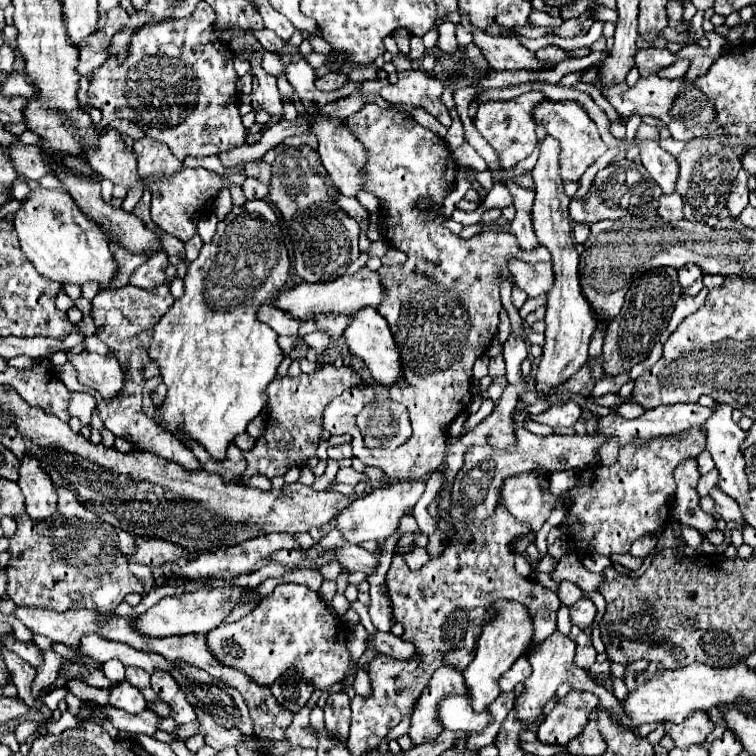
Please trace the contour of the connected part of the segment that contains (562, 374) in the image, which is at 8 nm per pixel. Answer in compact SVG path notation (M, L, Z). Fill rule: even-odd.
M547 135L545 139L539 141L539 159L537 159L537 165L535 169L531 171L533 175L533 181L535 181L535 203L533 203L533 229L535 229L535 235L539 239L541 245L545 245L553 257L553 269L555 269L555 287L551 289L549 297L547 297L547 317L545 317L545 323L547 323L547 329L545 329L545 345L543 345L543 357L541 357L541 363L537 367L537 373L535 373L535 381L537 381L537 393L539 395L545 395L551 391L547 391L547 387L555 387L559 383L563 383L563 379L569 379L575 369L579 369L585 361L587 361L587 349L589 349L589 339L597 327L597 317L595 317L595 311L591 307L591 303L587 301L587 297L583 295L583 289L581 289L581 283L579 283L579 255L575 251L575 241L573 241L573 233L571 233L571 221L569 221L569 211L567 211L567 203L569 203L569 197L565 195L563 191L563 181L559 177L559 141L551 135Z

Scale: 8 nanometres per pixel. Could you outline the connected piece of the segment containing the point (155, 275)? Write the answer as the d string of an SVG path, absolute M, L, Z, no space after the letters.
M157 251L155 257L151 257L143 267L135 269L135 275L131 275L131 285L141 289L155 289L165 283L165 267L167 267L167 255L163 251Z

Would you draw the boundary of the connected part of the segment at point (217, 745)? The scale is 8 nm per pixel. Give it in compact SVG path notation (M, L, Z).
M197 711L197 717L201 721L201 733L205 735L205 743L213 749L223 749L227 745L233 745L233 747L239 747L243 743L243 733L237 731L237 729L225 729L221 725L217 725L211 715L203 713L203 711Z

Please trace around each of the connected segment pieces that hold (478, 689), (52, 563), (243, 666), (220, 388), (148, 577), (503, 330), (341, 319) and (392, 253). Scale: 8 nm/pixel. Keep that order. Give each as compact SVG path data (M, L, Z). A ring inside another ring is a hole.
M497 599L493 609L493 617L489 623L485 623L483 633L477 641L477 655L469 663L469 667L463 671L467 687L471 691L471 705L475 711L485 711L501 693L499 689L499 677L511 669L511 665L525 655L531 639L533 639L533 619L529 609L523 603L517 601L507 601L507 599Z
M57 489L57 491L59 491L59 503L57 503L59 509L55 519L51 519L51 523L35 523L27 515L15 517L17 531L9 543L11 561L7 565L7 577L9 577L7 595L15 601L15 605L29 609L51 609L59 613L77 611L77 609L95 609L101 613L113 613L125 595L141 593L143 585L129 571L127 557L119 549L115 527L101 521L95 513L87 511L71 491L67 489ZM55 539L63 539L63 555L55 547ZM107 567L125 567L125 579L107 577Z
M283 583L283 585L277 585L271 595L263 597L261 603L243 619L235 623L221 623L213 631L209 631L207 647L219 663L249 675L259 685L271 687L277 679L283 677L283 673L293 669L305 683L313 685L315 689L321 689L337 681L343 681L343 675L351 671L351 655L345 647L345 631L341 631L335 637L335 627L339 629L339 619L329 611L323 611L323 599L313 589L305 585Z
M267 199L245 201L241 207L233 205L231 213L217 225L213 241L205 243L199 257L189 263L189 273L183 279L185 295L175 299L169 311L153 327L151 357L159 365L163 383L167 385L163 403L167 431L183 429L193 441L201 443L213 459L225 459L227 445L235 435L245 433L249 421L265 407L265 387L275 379L277 367L283 361L277 333L257 317L259 307L275 299L289 277L289 253L275 231L277 223L275 207Z
M131 563L131 571L137 571L137 575L143 575L144 592L142 596L145 596L151 590L154 584L151 570L148 567L138 565L137 563Z
M503 308L499 315L499 325L497 330L497 338L503 344L510 335L510 320L506 310Z
M323 313L323 315L315 315L315 321L317 321L317 329L327 331L331 335L331 339L335 341L345 331L345 327L351 323L351 317L343 315L343 313L339 313L339 315Z
M389 247L389 251L383 257L383 265L403 265L407 261L407 255L395 247Z

